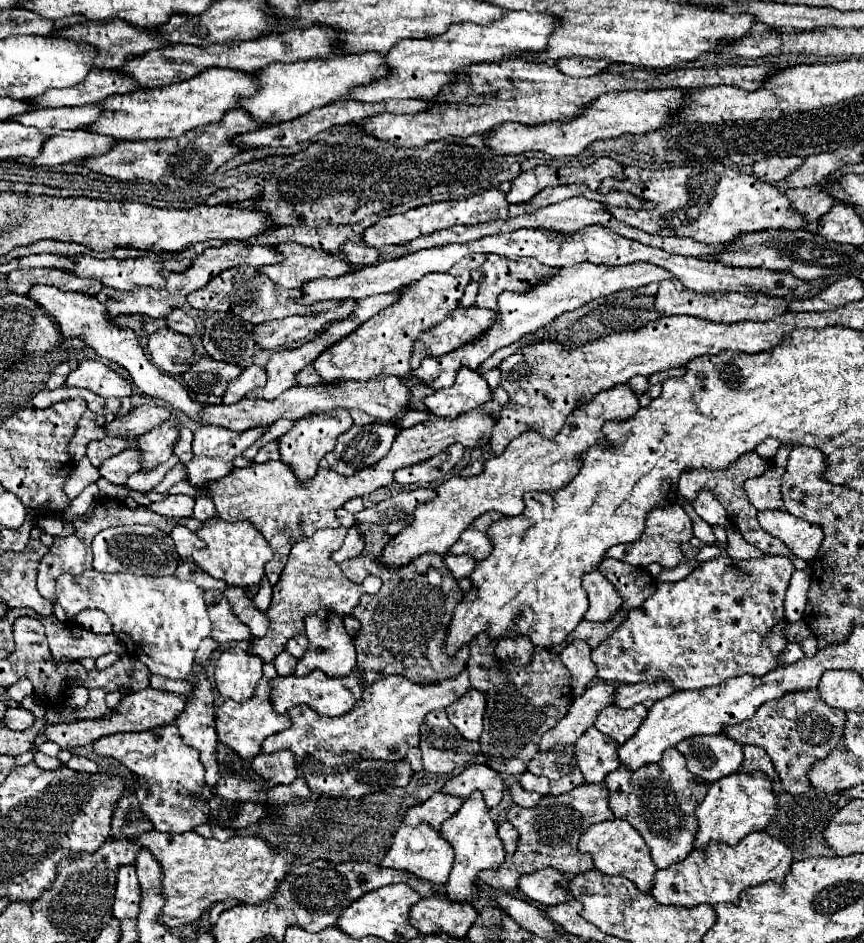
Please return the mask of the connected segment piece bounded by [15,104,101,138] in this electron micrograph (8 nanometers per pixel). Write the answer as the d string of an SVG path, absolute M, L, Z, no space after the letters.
M99 104L79 106L79 108L57 108L57 110L29 110L29 114L19 114L15 120L23 126L37 128L43 136L51 138L65 130L77 130L93 122L101 114Z

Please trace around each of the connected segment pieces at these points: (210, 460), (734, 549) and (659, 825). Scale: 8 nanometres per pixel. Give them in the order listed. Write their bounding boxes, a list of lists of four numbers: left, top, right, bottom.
[[185,426,265,486],[727,526,765,560],[605,748,709,870]]

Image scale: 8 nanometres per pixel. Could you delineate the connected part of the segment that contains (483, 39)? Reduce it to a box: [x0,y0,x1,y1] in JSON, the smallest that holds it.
[347,10,557,102]

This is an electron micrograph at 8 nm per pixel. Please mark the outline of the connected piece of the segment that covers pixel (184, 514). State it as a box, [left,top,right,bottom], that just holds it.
[149,494,195,518]

